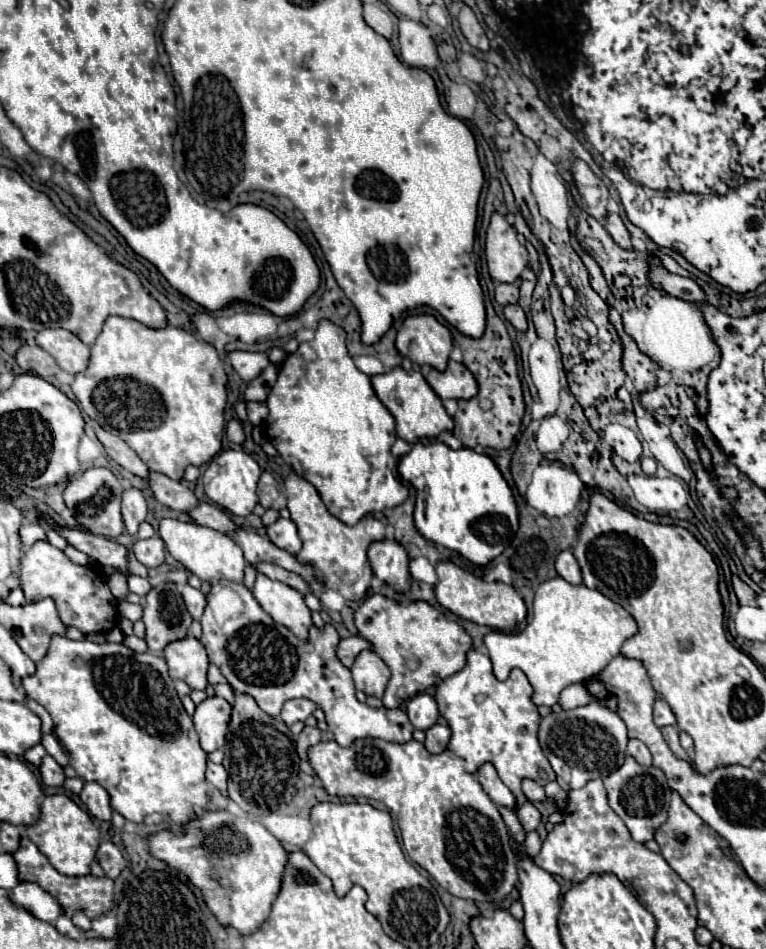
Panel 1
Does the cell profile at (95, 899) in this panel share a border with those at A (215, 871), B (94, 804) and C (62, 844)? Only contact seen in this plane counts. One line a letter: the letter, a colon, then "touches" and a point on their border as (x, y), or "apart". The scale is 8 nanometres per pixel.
A: apart
B: apart
C: touches (51, 863)

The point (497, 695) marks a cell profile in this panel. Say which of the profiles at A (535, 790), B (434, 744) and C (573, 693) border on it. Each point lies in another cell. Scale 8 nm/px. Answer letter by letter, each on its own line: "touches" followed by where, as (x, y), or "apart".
A: touches (533, 779)
B: touches (449, 736)
C: apart

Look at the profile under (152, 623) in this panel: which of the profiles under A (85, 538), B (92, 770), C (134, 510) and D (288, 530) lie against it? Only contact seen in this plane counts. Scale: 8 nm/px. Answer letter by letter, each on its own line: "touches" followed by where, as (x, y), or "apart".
A: apart
B: touches (154, 652)
C: apart
D: apart

